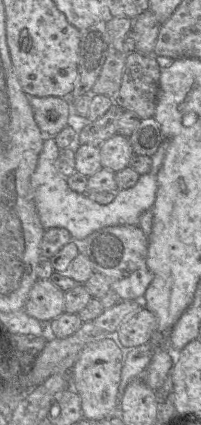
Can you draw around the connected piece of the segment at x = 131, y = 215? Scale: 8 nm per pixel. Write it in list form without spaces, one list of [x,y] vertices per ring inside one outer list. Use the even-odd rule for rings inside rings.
[[[45,137],[39,154],[36,169],[32,175],[32,188],[37,212],[45,230],[61,227],[66,228],[74,241],[83,241],[91,233],[109,226],[139,226],[143,212],[151,210],[157,193],[157,175],[163,164],[167,148],[164,140],[157,151],[151,156],[151,170],[140,176],[137,183],[127,189],[118,189],[112,202],[102,205],[94,201],[87,193],[77,193],[67,184],[67,178],[57,169],[57,158],[60,149],[53,137]]]

